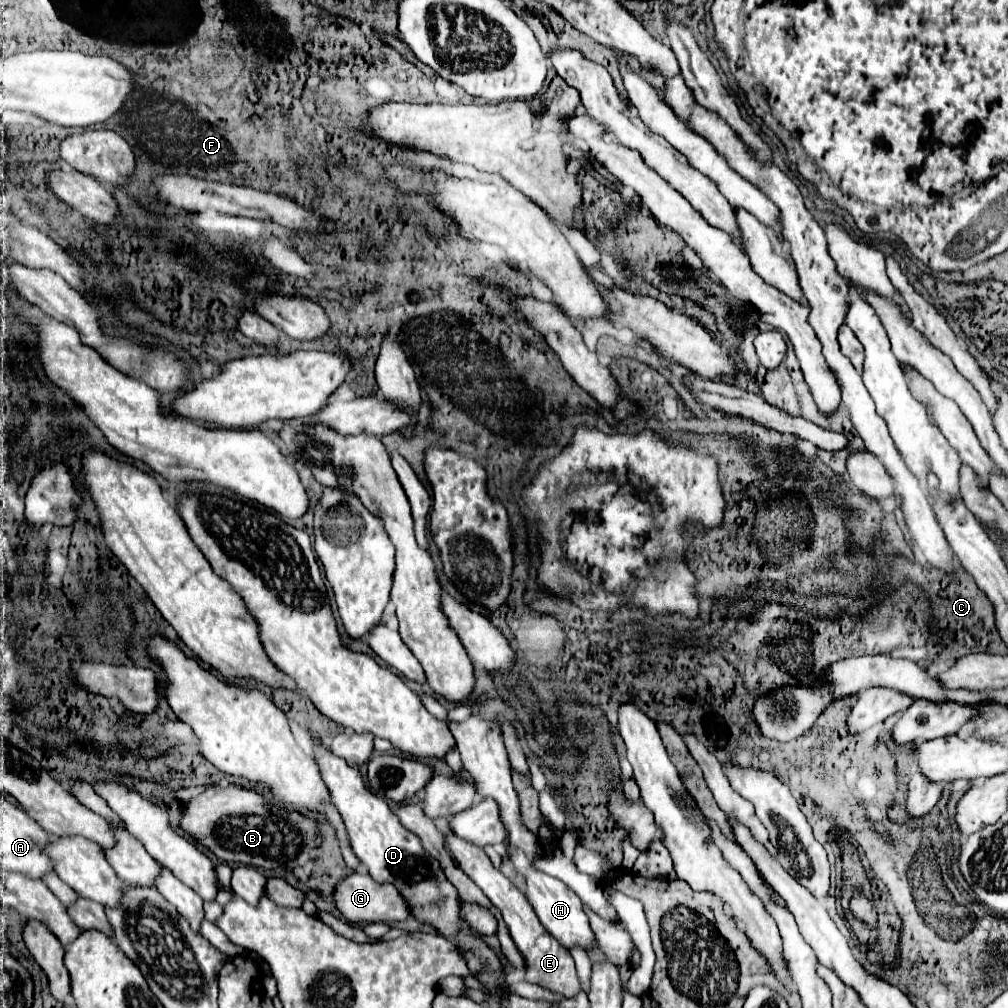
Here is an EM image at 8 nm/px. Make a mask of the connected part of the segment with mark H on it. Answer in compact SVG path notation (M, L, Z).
M511 849L507 859L513 863L513 867L517 869L519 875L525 877L525 885L527 885L527 891L525 891L525 897L529 899L529 903L533 905L541 925L565 947L565 949L571 949L573 945L581 945L583 949L591 947L593 941L595 941L595 935L589 927L589 921L587 921L587 915L583 913L581 909L581 899L559 879L555 877L549 877L545 875L543 871L535 869L533 867L533 861L527 859L527 855L519 849Z

